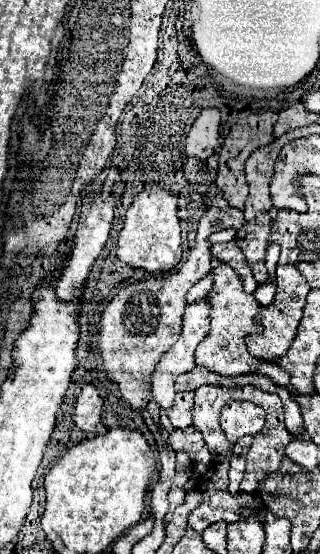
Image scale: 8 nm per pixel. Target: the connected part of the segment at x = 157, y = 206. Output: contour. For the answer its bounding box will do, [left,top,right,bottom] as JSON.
[116,188,182,272]

